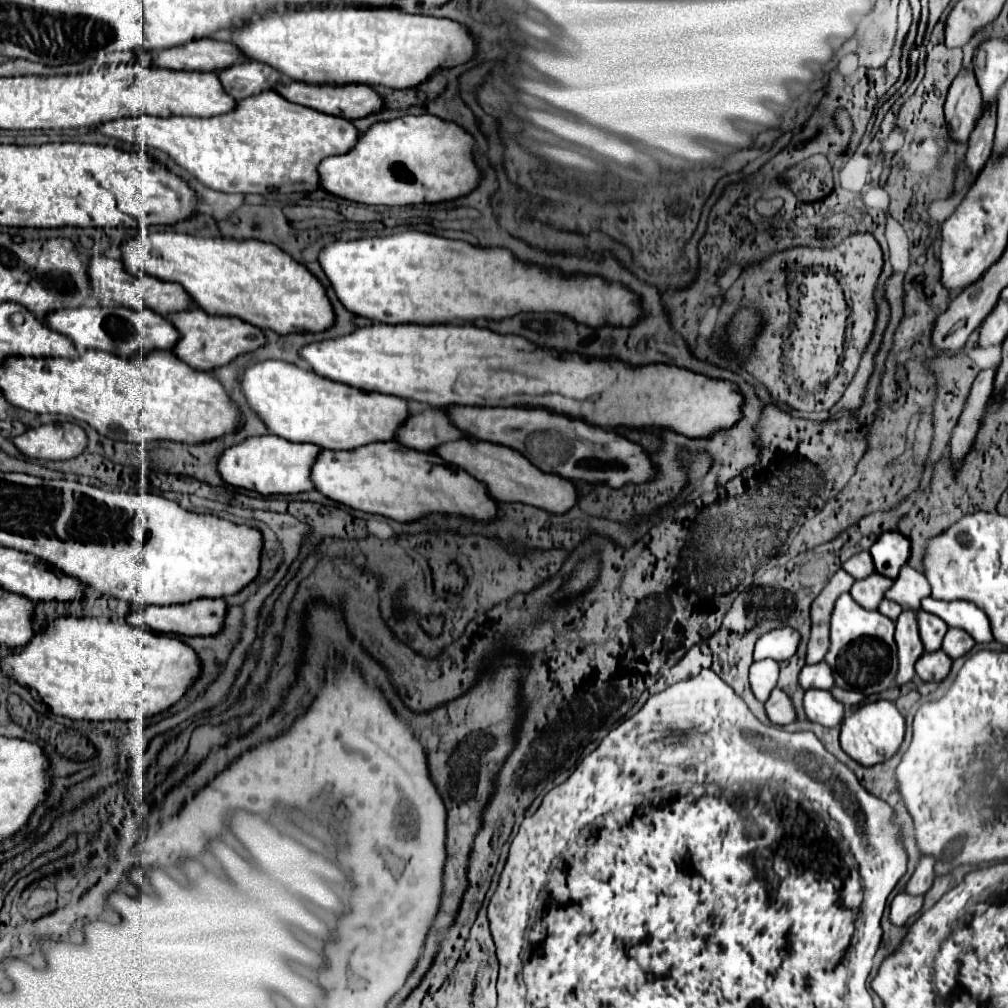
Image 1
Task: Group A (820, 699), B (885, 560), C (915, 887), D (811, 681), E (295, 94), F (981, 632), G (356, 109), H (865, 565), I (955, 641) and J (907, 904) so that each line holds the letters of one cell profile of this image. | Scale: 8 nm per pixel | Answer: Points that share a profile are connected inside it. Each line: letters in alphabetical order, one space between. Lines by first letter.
A
B
C
D
E G
F
H
I
J

